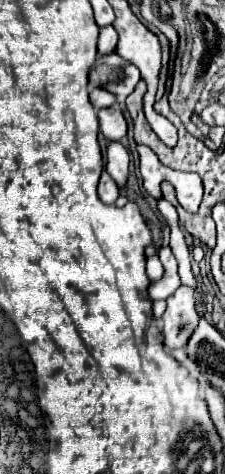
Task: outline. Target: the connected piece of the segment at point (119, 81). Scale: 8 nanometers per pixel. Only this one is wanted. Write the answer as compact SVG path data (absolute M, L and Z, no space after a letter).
M117 54L105 56L103 60L97 60L89 70L89 84L91 88L103 88L117 96L119 102L123 102L139 82L139 70L119 58Z

